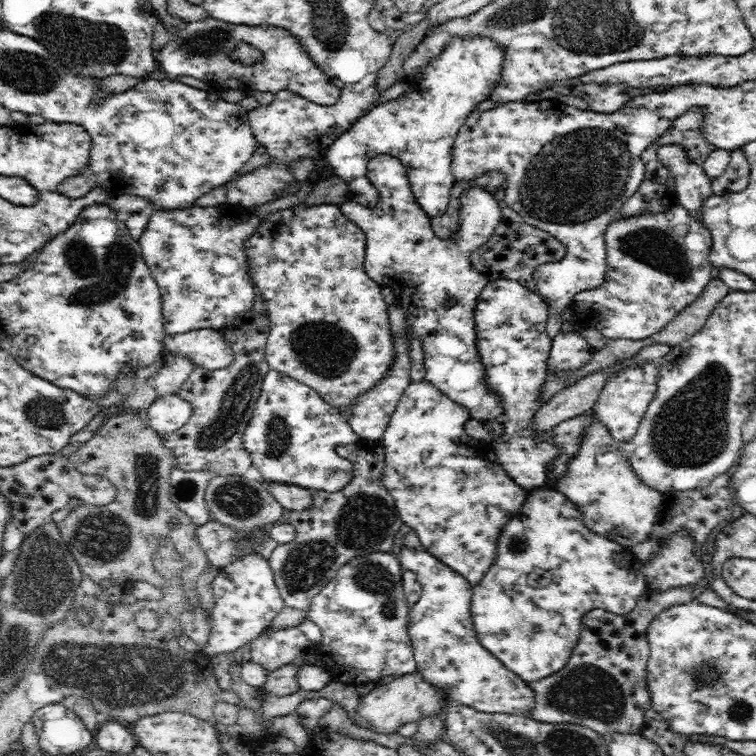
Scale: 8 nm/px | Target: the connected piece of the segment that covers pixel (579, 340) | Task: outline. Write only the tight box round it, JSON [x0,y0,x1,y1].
[547,330,594,374]

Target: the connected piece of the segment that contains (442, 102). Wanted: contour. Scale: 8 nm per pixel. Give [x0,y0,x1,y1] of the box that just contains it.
[325,37,504,218]

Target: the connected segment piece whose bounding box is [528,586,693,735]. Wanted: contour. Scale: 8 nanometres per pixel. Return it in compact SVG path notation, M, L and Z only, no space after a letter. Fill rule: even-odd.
M647 586L629 614L614 615L600 608L586 612L586 616L582 619L579 639L568 662L558 672L528 683L535 698L534 708L528 715L534 720L545 723L578 724L591 728L601 735L612 732L620 734L641 732L645 712L651 708L651 696L646 686L646 665L650 648L646 630L663 611L678 604L690 604L692 600L692 592L683 586L670 590L656 590Z

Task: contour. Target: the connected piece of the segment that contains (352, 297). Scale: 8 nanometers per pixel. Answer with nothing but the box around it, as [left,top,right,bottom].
[245,203,393,410]

